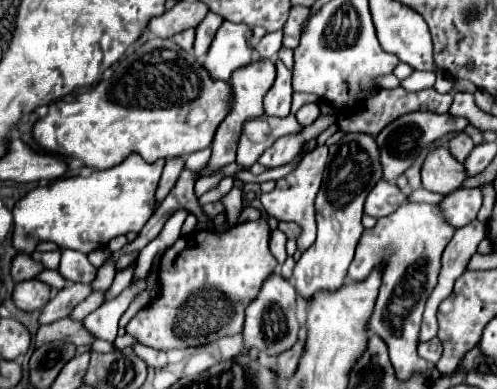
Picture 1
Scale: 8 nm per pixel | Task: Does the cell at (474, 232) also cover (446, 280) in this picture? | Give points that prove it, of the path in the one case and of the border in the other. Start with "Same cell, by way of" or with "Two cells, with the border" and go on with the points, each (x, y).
Same cell, by way of (461, 256)

